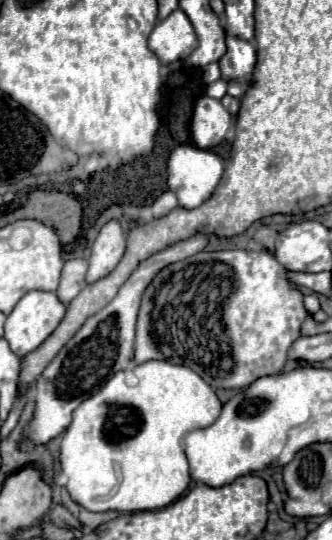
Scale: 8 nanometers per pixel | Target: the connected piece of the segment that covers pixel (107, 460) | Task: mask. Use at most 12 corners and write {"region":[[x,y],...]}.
{"region":[[188,366],[114,374],[60,442],[70,498],[154,510],[220,416]]}

